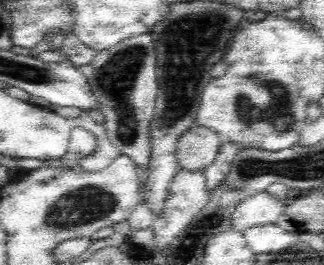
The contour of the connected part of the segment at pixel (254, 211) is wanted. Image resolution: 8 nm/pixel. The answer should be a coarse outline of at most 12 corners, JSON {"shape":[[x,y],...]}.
{"shape":[[266,191],[240,202],[232,229],[274,223],[286,203]]}

